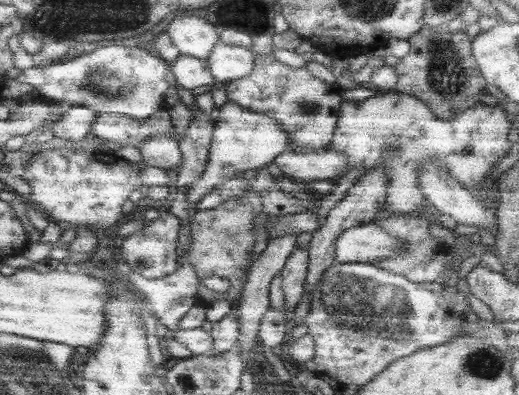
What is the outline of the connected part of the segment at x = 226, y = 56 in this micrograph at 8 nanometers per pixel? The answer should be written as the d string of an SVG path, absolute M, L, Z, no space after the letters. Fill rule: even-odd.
M218 42L206 60L215 82L230 82L244 78L252 72L255 55L250 49Z

